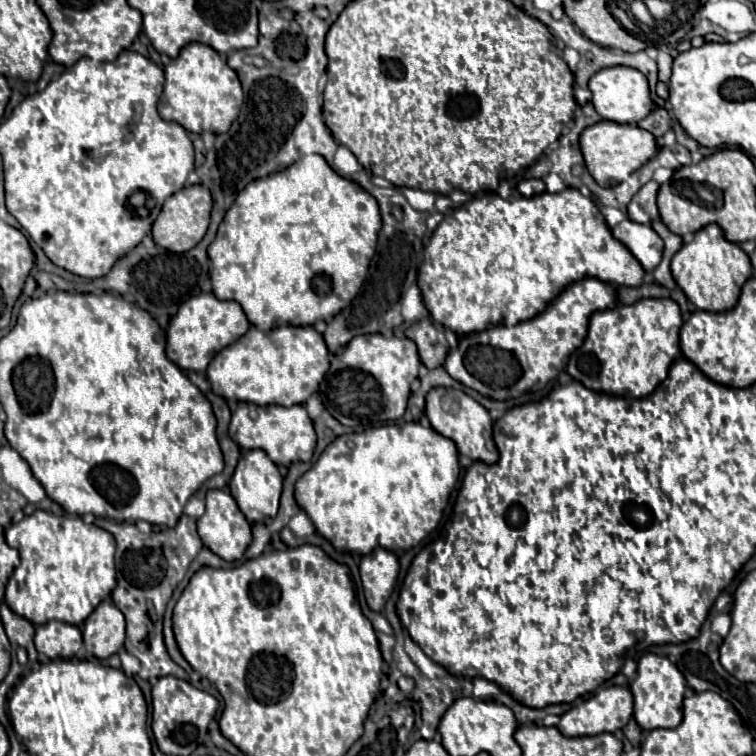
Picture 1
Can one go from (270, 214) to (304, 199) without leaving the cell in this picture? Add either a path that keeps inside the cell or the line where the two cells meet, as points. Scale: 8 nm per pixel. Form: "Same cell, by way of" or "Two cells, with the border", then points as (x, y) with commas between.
Same cell, by way of (271, 211), (294, 214)

